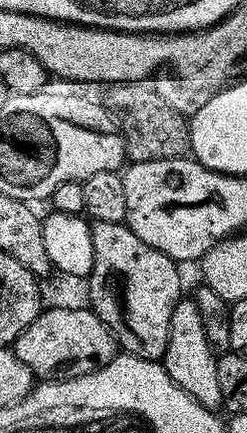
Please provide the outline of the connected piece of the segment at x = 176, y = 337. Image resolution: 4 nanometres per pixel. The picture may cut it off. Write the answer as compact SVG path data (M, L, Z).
M180 297L179 302L173 308L173 316L169 320L169 340L161 359L161 365L167 375L188 394L194 402L204 406L206 410L215 412L223 405L221 400L221 388L217 384L216 355L212 353L209 340L206 339L205 324L201 324L201 312L197 308L194 297Z

